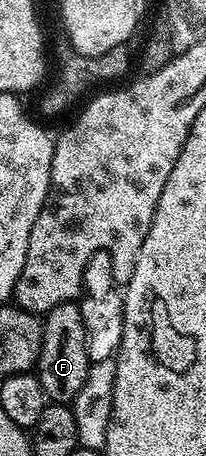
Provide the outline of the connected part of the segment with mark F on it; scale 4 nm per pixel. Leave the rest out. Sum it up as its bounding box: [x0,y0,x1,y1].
[36,302,90,404]

